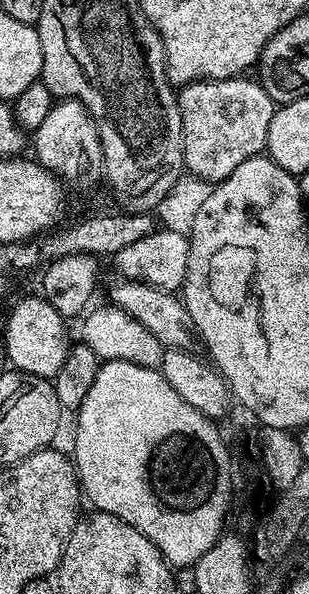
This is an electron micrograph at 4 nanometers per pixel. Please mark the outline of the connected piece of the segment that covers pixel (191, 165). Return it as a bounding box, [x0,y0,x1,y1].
[177,76,276,183]

